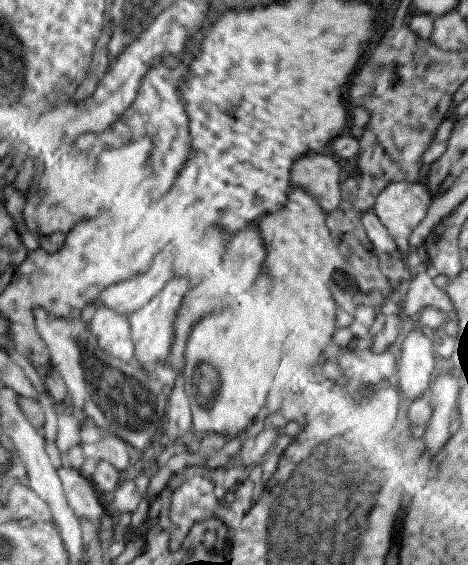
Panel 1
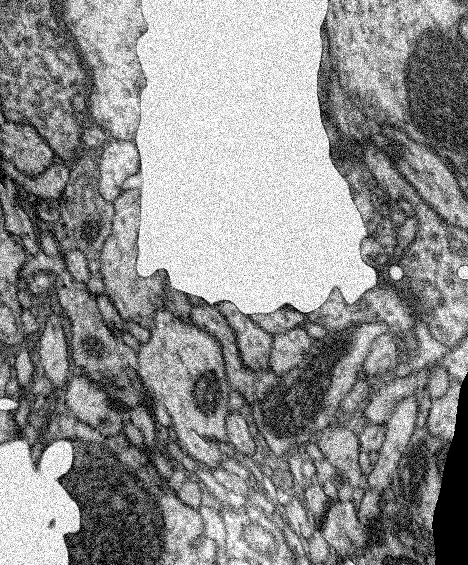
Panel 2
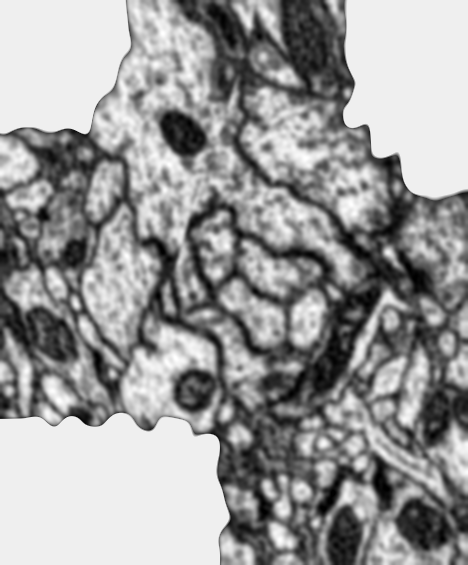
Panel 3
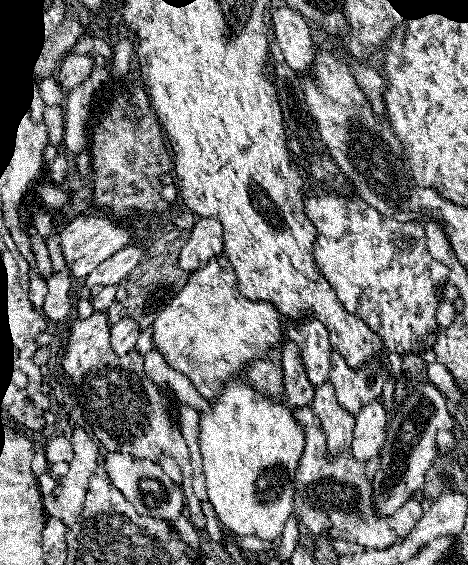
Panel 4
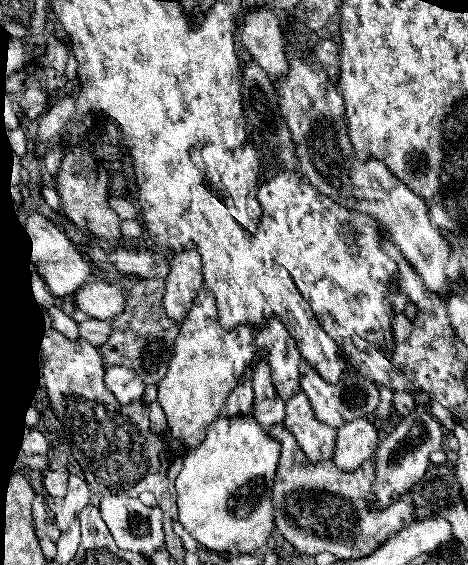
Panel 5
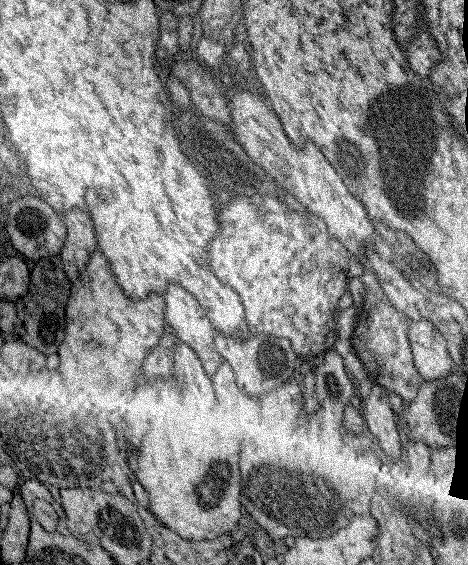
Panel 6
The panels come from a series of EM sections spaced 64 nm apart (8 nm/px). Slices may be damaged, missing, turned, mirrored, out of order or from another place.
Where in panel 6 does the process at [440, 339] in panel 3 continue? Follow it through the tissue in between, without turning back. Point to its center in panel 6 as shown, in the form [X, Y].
[419, 458]

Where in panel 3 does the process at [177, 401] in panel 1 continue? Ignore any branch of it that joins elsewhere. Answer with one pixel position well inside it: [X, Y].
[239, 437]

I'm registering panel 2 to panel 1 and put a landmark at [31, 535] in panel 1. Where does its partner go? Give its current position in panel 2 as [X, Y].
[383, 562]

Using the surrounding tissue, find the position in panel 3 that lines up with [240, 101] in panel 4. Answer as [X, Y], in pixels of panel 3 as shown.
[169, 35]

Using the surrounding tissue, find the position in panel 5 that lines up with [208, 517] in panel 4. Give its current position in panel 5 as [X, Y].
[179, 538]

